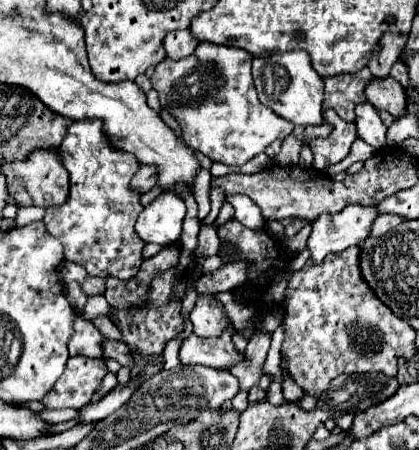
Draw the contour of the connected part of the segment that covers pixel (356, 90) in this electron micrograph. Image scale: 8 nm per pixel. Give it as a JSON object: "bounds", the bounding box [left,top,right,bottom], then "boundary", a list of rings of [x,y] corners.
{"bounds":[324,68,372,122],"boundary":[[[362,68],[356,74],[340,74],[332,78],[324,78],[324,110],[334,108],[340,118],[346,122],[354,122],[354,108],[360,102],[366,102],[364,86],[372,78],[368,68]]]}

